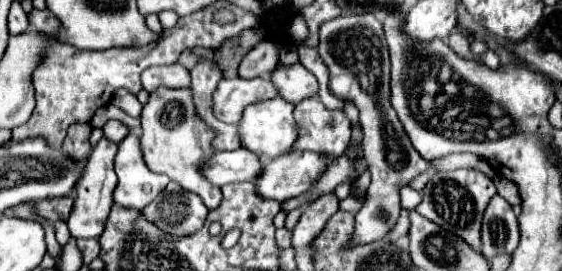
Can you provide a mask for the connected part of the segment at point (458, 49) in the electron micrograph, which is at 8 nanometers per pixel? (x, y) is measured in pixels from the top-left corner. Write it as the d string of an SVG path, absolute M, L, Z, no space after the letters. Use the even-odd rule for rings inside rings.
M452 31L449 35L448 43L451 49L453 49L453 51L462 58L470 61L476 61L476 63L484 65L484 63L482 63L482 59L480 59L478 55L471 53L468 40L460 32Z

